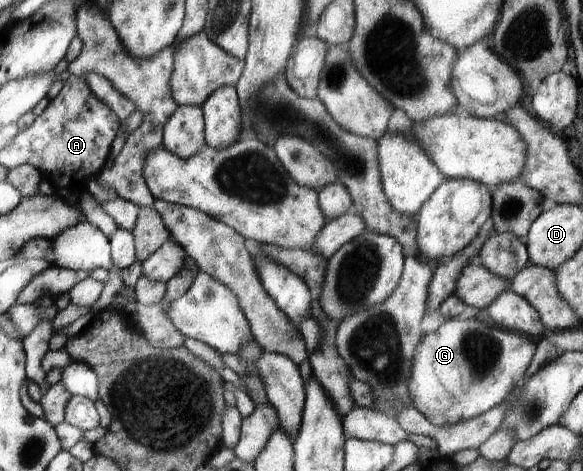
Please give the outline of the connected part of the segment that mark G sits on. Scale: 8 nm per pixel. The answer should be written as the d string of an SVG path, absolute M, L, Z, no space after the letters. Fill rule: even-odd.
M450 318L434 332L423 336L415 348L411 376L407 383L408 395L412 405L423 416L437 426L457 425L460 422L478 417L495 405L501 404L510 392L515 390L519 380L523 380L531 358L536 354L533 340L521 332L509 329L487 328L485 319Z

